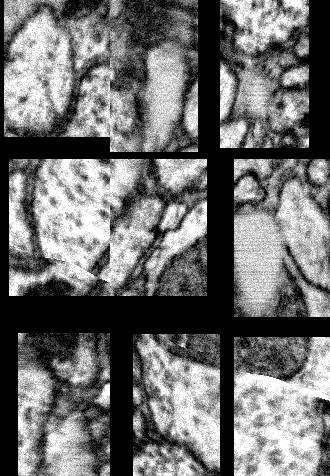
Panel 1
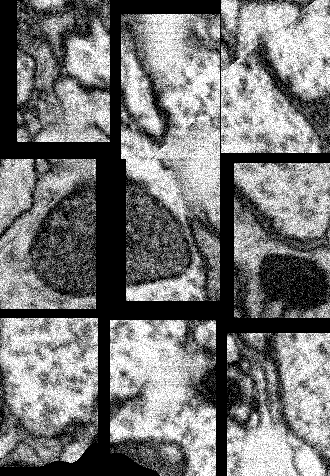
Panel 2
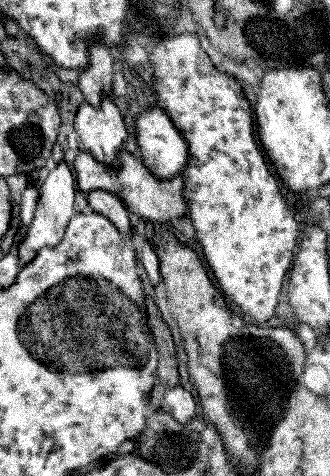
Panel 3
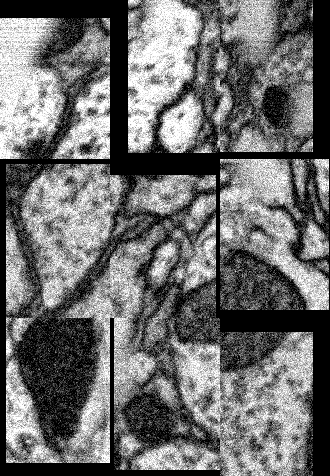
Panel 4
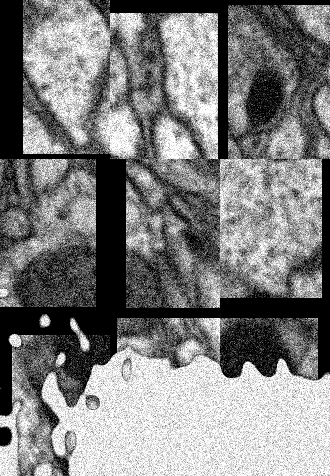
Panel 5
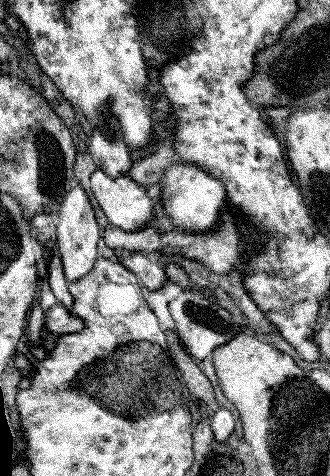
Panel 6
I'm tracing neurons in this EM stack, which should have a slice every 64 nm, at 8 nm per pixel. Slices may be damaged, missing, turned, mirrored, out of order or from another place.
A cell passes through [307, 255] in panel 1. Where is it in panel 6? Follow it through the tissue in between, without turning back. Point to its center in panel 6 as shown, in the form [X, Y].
[78, 235]

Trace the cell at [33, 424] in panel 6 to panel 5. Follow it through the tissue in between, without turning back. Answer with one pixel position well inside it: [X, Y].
[255, 217]

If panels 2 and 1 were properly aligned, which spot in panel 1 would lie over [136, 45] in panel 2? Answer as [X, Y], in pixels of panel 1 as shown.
[148, 68]

